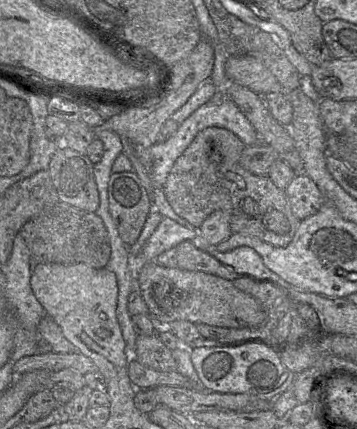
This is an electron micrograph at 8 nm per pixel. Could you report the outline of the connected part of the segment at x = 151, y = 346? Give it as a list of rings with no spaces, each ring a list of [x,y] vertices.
[[[137,336],[137,360],[140,364],[161,372],[177,372],[177,362],[172,350],[157,336]]]

